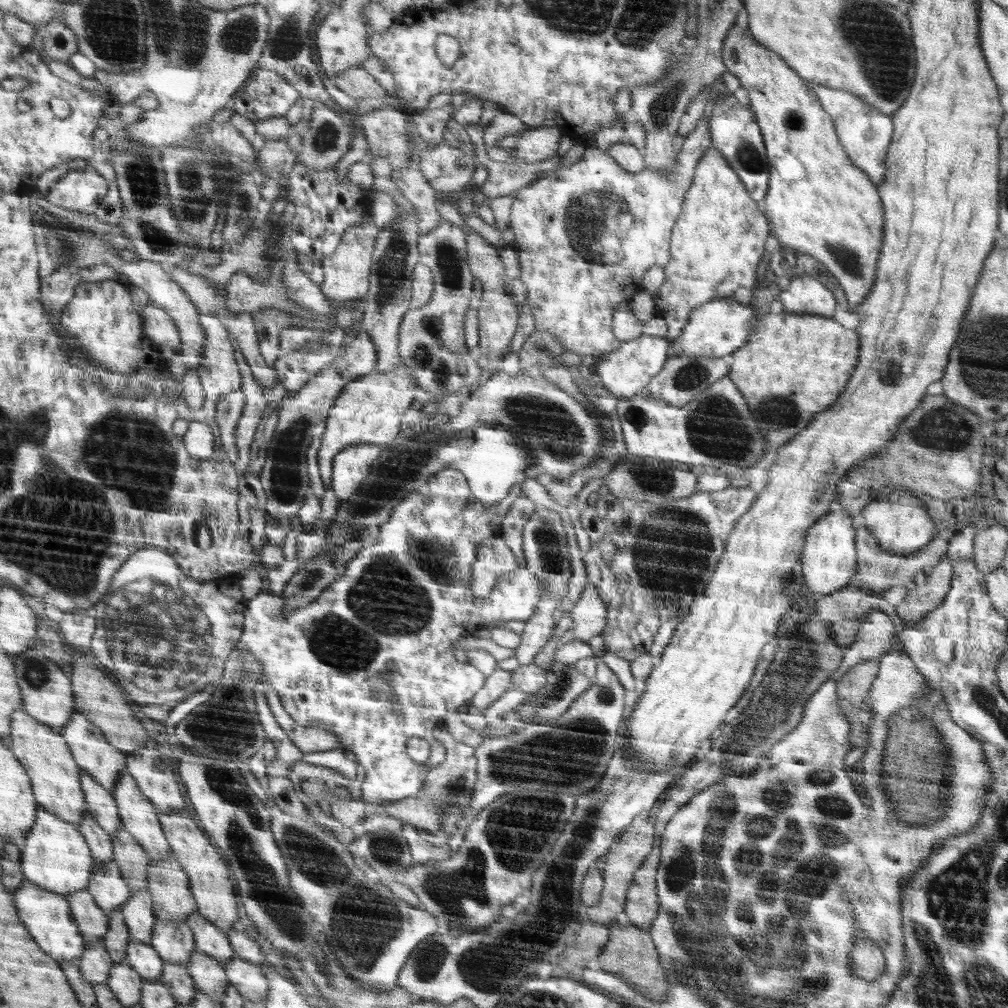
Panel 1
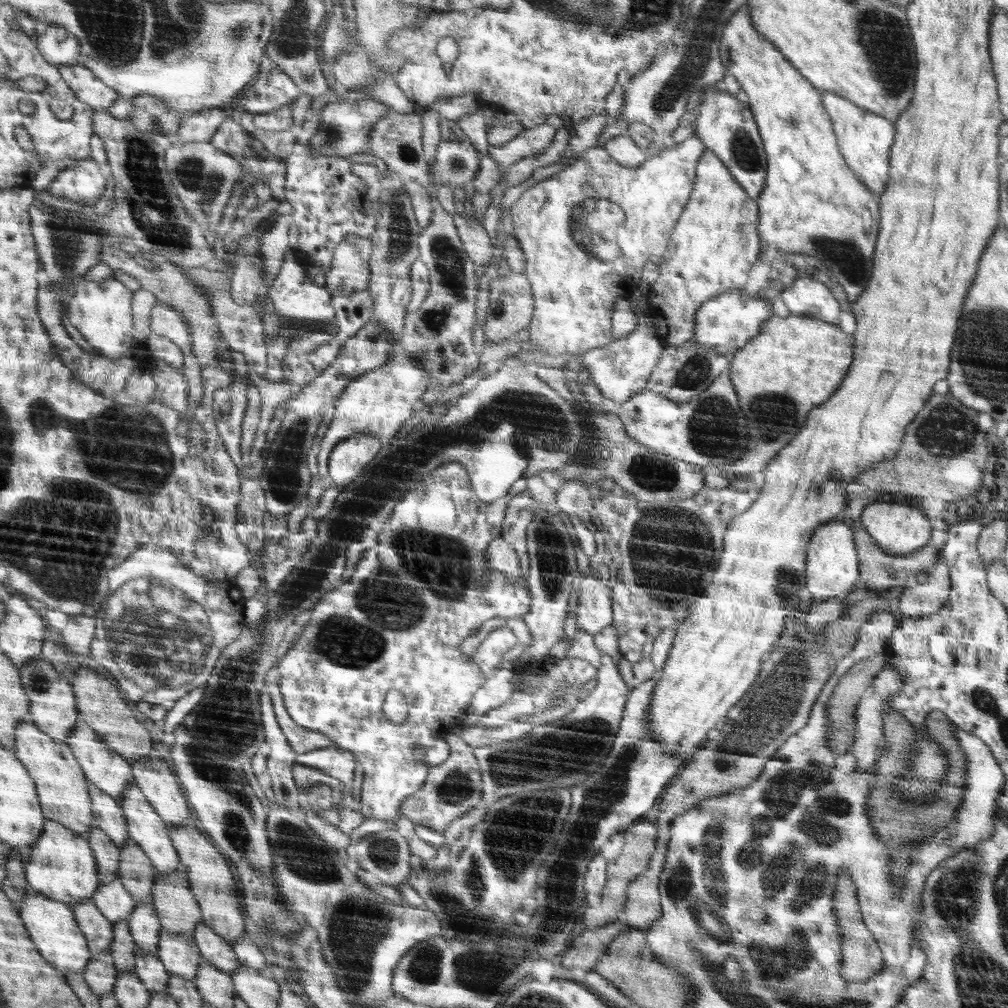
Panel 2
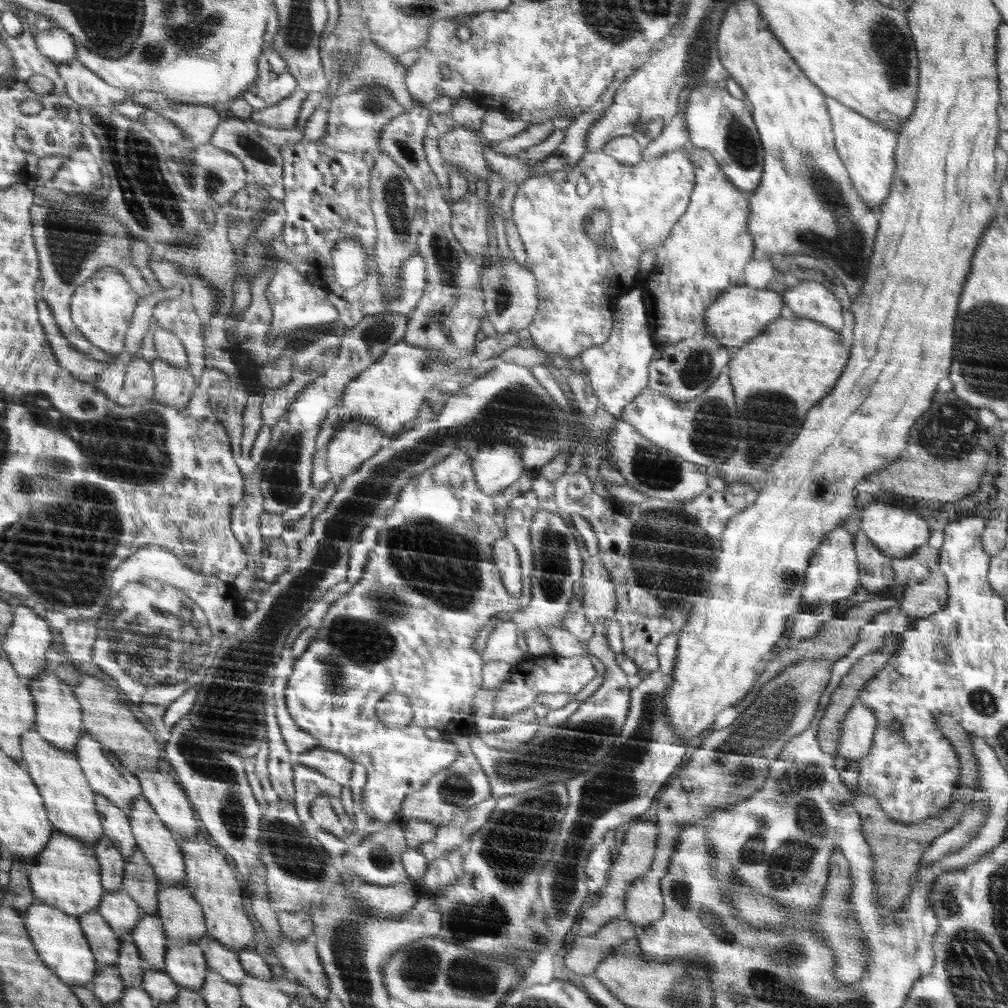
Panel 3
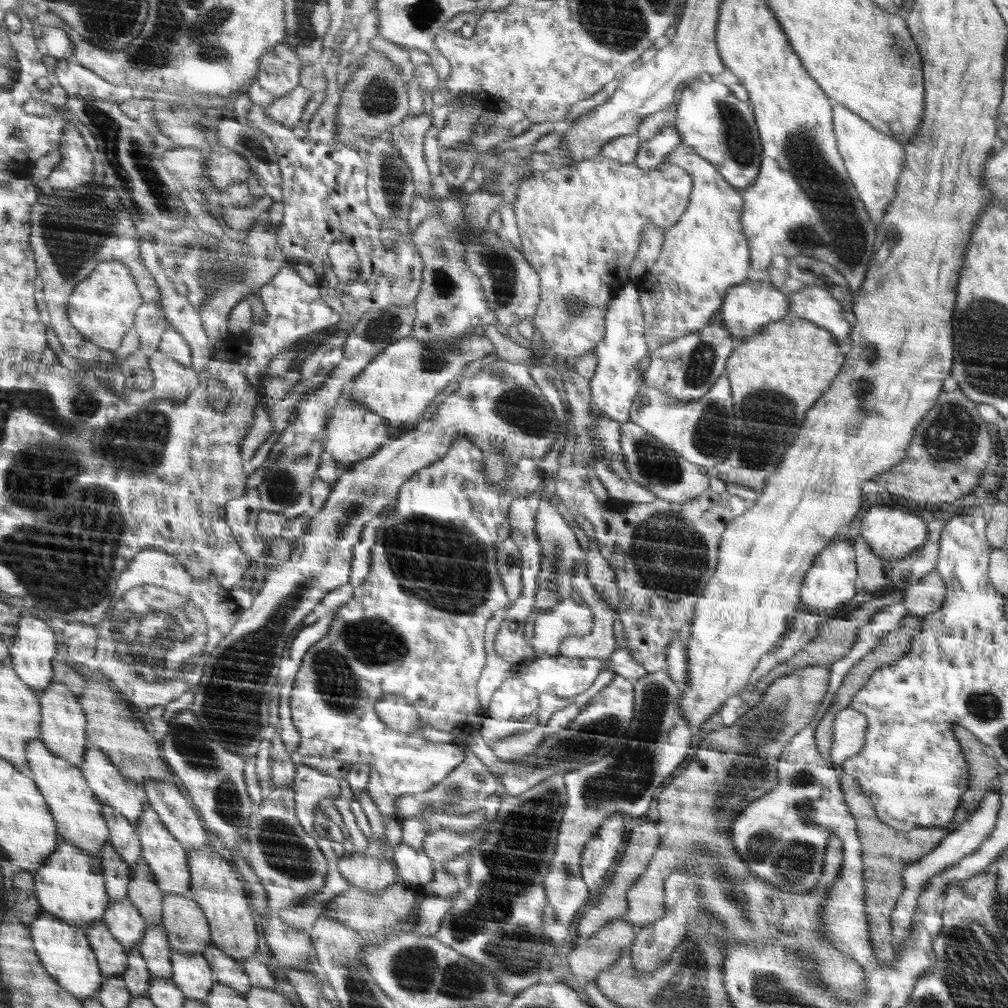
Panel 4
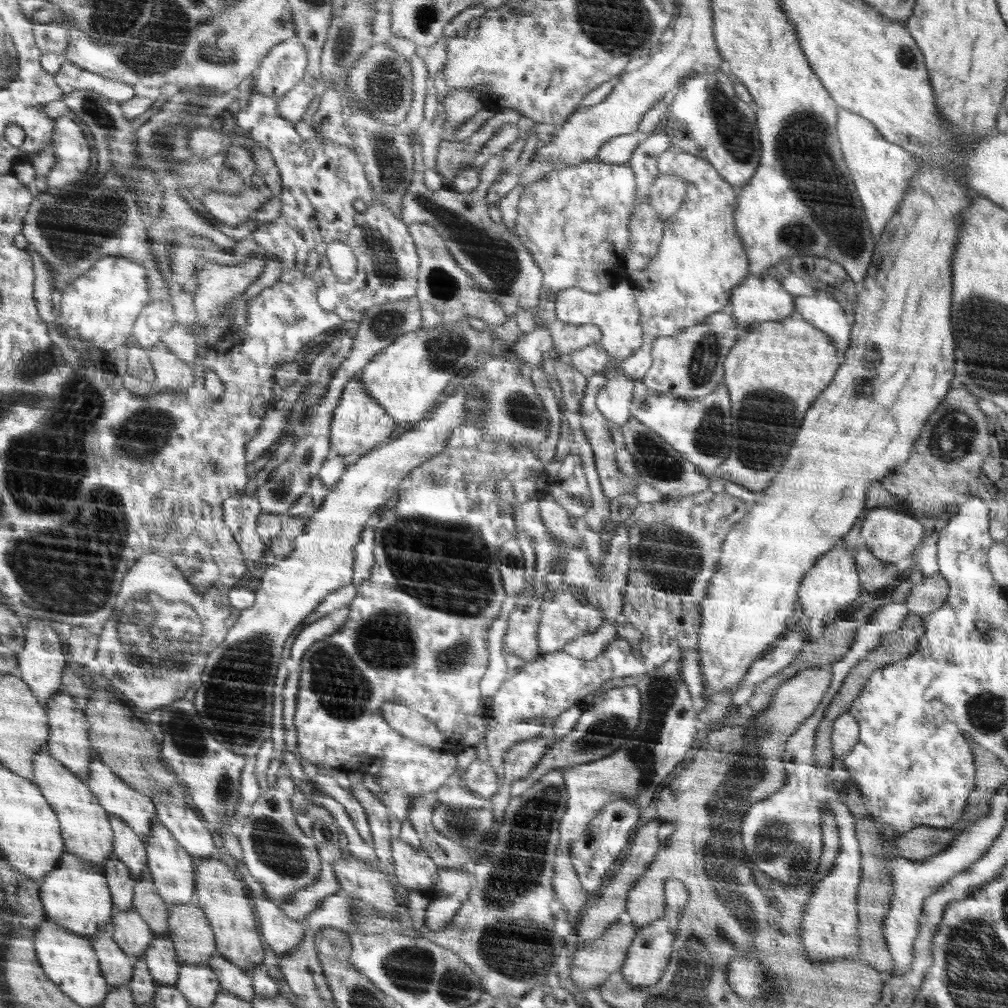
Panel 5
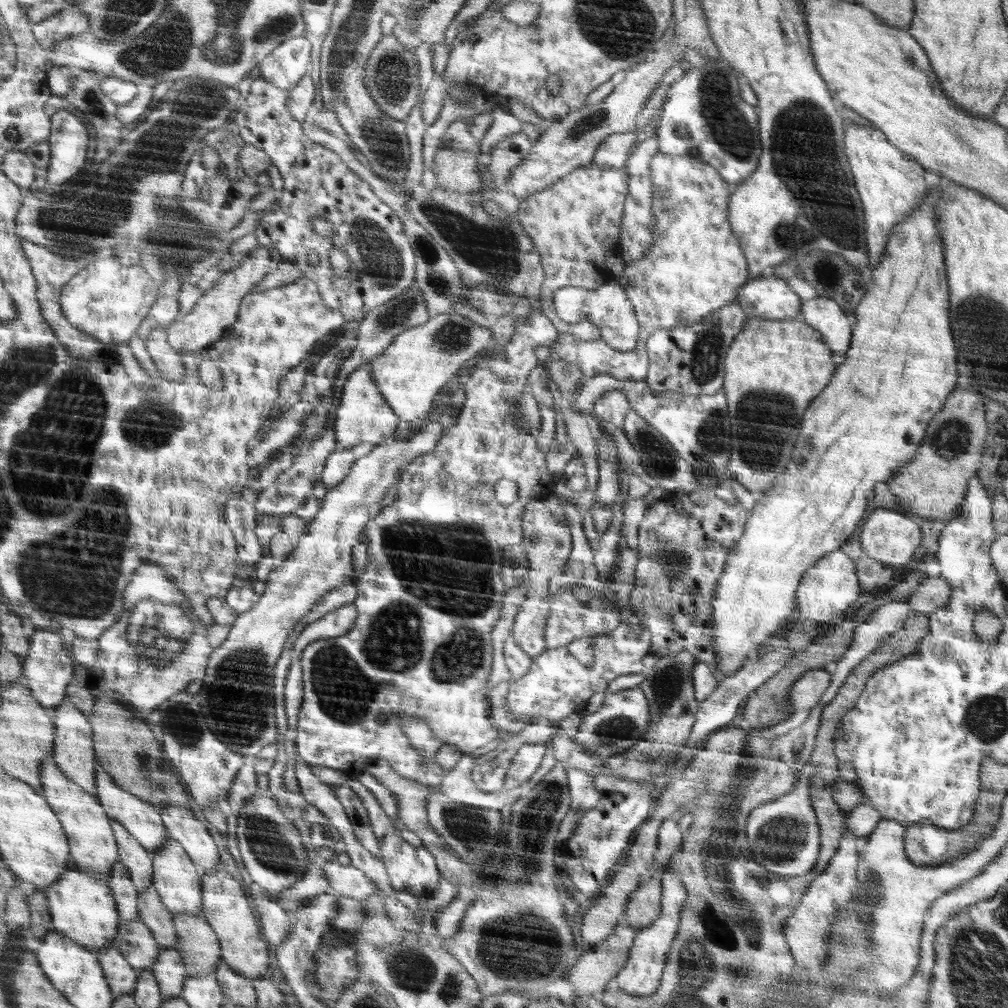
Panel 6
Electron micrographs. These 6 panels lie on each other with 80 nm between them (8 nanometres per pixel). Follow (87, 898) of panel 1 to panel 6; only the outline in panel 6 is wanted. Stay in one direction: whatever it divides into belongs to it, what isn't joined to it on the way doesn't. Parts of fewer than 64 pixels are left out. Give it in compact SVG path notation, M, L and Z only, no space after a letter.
M110 944L106 950L100 950L98 957L114 995L116 997L132 995L138 980L138 970L113 944Z

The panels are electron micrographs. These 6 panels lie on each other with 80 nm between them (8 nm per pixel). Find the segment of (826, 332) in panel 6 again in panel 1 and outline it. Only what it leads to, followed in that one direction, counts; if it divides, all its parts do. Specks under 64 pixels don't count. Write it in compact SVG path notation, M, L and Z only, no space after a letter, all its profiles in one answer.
M792 277L790 284L777 294L786 313L823 317L832 317L835 313L837 303L835 296L817 278Z

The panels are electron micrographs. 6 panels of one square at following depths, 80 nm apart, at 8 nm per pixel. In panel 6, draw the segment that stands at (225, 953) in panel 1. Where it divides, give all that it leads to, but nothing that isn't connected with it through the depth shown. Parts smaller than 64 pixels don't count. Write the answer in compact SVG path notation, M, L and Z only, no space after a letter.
M223 960L219 962L214 973L228 1000L240 1006L257 1007L257 992L249 978L232 970Z

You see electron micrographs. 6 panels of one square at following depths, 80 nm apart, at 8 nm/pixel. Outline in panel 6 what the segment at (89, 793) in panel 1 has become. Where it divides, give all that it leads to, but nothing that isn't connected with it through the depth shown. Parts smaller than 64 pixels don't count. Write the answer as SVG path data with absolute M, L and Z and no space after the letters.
M111 819L111 825L118 847L119 861L128 869L136 892L144 892L144 889L153 884L153 854L117 820Z

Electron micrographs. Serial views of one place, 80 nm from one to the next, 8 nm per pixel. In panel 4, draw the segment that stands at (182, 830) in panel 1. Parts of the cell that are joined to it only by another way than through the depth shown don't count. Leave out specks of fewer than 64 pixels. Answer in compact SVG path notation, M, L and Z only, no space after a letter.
M212 846L188 848L187 852L190 854L191 871L191 890L188 896L202 908L213 945L241 963L246 958L252 958L258 950L258 932L238 874L232 870L226 858L222 858L222 854L212 852Z

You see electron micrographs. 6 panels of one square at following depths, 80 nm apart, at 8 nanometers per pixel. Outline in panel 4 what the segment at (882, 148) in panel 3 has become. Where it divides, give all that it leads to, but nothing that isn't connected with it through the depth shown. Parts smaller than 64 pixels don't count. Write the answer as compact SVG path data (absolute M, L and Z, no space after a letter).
M834 103L834 131L835 136L840 136L839 152L844 152L843 164L848 164L847 173L859 193L860 200L867 207L872 222L878 226L886 207L894 200L896 181L904 168L902 144L894 137L880 132L871 121L864 120L864 117L840 103Z

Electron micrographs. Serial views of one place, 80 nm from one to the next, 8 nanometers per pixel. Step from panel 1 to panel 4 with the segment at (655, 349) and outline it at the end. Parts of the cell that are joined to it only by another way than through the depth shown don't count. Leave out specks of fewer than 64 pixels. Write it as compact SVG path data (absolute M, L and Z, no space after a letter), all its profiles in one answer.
M628 284L611 295L605 314L605 338L593 348L597 356L594 375L589 379L591 400L598 406L605 419L619 424L630 420L629 411L640 387L644 383L643 372L637 369L637 364L648 358L649 350L645 339L643 308L640 302L637 286Z

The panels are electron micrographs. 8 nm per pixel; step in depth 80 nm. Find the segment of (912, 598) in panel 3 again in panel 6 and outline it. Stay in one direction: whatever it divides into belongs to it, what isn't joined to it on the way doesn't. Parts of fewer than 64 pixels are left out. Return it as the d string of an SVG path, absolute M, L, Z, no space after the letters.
M928 576L922 579L909 598L906 601L913 612L942 613L951 600L951 584L942 576Z

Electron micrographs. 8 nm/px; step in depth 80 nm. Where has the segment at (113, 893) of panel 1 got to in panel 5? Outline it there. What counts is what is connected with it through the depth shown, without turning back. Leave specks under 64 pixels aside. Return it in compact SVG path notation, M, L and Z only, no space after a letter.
M134 908L128 912L115 910L110 922L109 931L115 944L133 960L142 959L154 934L138 912Z

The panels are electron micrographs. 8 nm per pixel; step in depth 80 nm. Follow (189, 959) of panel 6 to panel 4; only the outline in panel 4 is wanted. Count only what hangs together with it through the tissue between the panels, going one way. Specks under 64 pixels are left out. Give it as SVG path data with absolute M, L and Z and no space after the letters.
M163 896L161 925L167 932L167 939L174 953L184 955L203 955L208 946L213 943L210 940L208 921L198 903L192 901L189 896Z

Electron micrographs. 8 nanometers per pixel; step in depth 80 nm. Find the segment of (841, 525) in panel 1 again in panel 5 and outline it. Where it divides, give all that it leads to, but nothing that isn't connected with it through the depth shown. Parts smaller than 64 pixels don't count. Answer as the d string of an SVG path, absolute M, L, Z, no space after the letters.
M834 548L832 552L820 557L815 563L816 568L812 567L812 572L808 571L808 580L804 580L804 584L800 584L800 614L804 614L808 618L819 618L825 622L831 622L838 617L838 612L848 606L852 600L858 598L860 594L860 582L858 582L858 572L854 566L854 558L848 550Z

